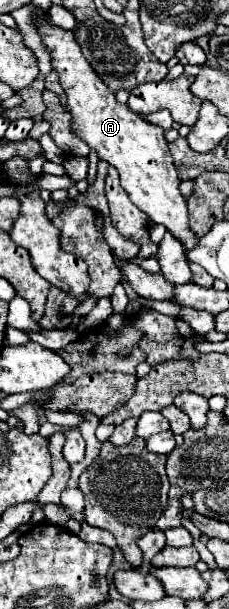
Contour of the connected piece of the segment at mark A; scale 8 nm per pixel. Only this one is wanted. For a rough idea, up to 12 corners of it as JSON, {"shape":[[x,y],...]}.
{"shape":[[69,30],[39,34],[75,134],[185,250],[199,240],[165,130],[117,104]]}

